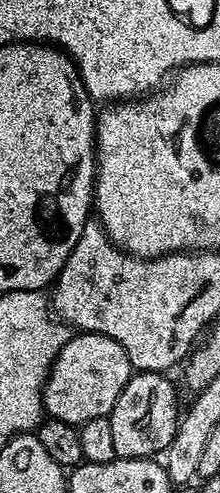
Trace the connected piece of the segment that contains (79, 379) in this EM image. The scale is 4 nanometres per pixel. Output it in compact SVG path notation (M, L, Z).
M75 333L60 348L56 360L42 385L42 408L49 417L64 420L64 424L80 427L88 420L110 415L124 384L128 384L132 367L128 352L103 334Z

